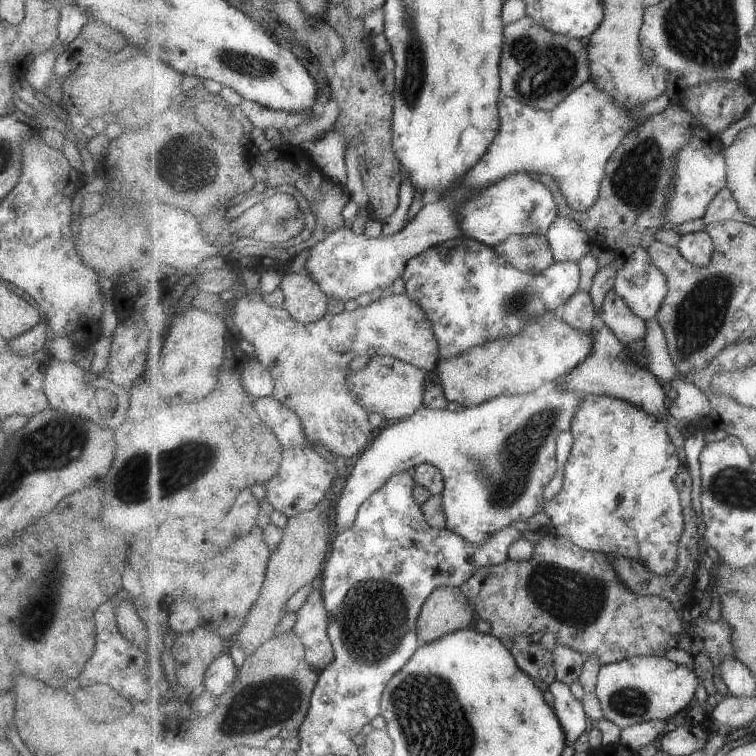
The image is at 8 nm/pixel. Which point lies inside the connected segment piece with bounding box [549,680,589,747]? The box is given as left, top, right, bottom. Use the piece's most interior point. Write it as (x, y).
(570, 711)

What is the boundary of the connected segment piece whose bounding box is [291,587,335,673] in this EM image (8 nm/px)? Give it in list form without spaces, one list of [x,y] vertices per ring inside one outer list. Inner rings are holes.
[[[318,587],[296,612],[296,623],[291,629],[303,640],[307,662],[319,673],[335,660],[335,648],[328,633],[329,624],[329,610],[325,608],[323,591]]]

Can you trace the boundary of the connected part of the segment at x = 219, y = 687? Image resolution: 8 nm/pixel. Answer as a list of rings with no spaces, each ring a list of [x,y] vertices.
[[[229,652],[222,654],[207,670],[204,686],[212,696],[215,696],[215,699],[218,699],[231,688],[237,678],[237,672],[237,664],[233,662]]]

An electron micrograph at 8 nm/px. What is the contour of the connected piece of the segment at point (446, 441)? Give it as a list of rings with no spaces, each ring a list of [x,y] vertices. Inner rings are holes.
[[[553,382],[542,391],[517,396],[499,396],[459,412],[421,406],[413,416],[390,422],[374,436],[368,449],[352,462],[344,492],[337,503],[335,530],[340,533],[353,528],[361,506],[373,494],[379,492],[389,482],[389,478],[395,474],[412,472],[419,465],[429,463],[437,466],[444,476],[442,496],[447,519],[446,528],[477,546],[483,546],[499,530],[511,527],[513,522],[526,522],[534,514],[545,510],[545,489],[553,482],[558,469],[557,438],[565,430],[571,430],[573,418],[581,408],[582,398],[577,398],[575,392],[563,390]]]

